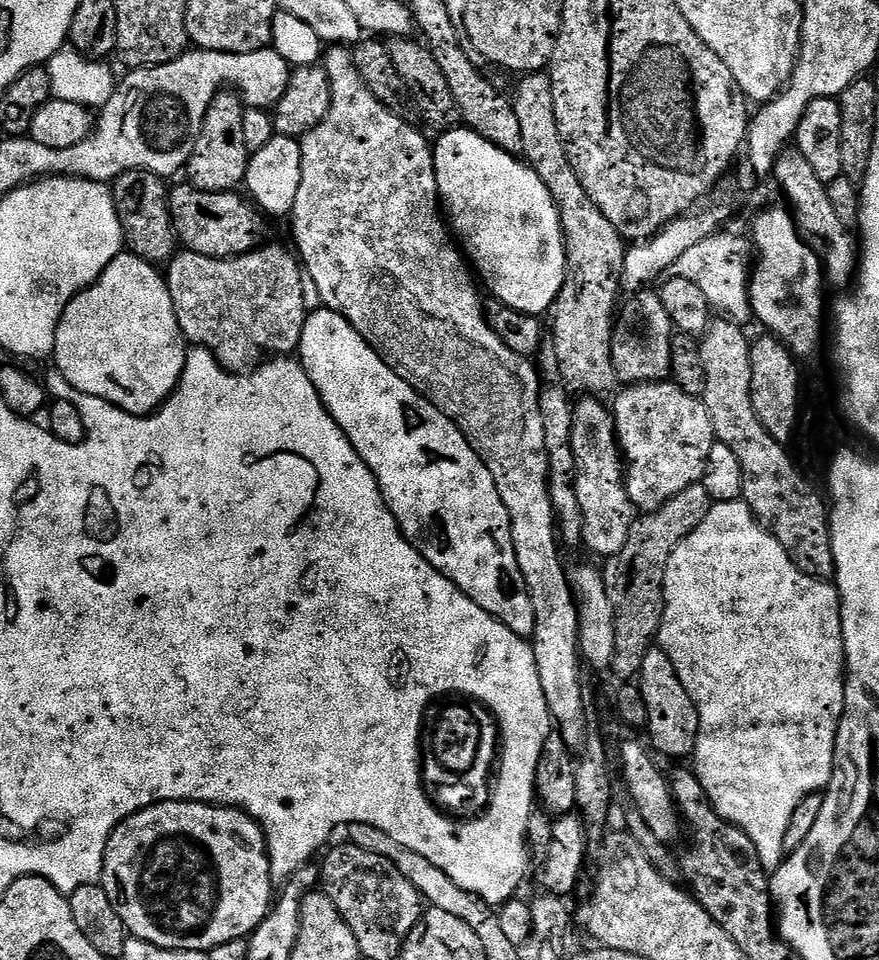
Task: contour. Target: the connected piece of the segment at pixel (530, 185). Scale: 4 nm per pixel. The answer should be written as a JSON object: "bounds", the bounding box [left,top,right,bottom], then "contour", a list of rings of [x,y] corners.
{"bounds":[432,126,564,317],"contour":[[[467,126],[452,128],[438,140],[432,157],[442,208],[475,275],[482,284],[484,279],[485,286],[496,295],[493,297],[499,303],[531,316],[543,317],[555,305],[564,285],[564,231],[550,190],[546,190],[542,178],[538,178],[536,171],[523,159],[498,150],[498,146],[486,142],[486,138]]]}

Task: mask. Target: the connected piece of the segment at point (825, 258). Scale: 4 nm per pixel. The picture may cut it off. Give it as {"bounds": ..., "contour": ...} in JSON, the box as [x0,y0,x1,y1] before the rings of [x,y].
{"bounds":[772,146,862,289],"contour":[[[789,146],[780,153],[772,176],[780,187],[781,194],[788,199],[786,204],[793,220],[796,221],[797,229],[807,237],[816,255],[819,256],[825,281],[831,287],[833,284],[836,288],[851,289],[858,276],[862,248],[853,229],[844,224],[834,210],[834,205],[830,202],[828,185],[822,182],[822,178],[818,178],[818,174],[814,174],[810,162],[806,162],[804,155],[795,146]]]}

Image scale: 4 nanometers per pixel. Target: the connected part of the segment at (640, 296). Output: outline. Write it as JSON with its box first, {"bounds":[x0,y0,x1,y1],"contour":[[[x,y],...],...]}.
{"bounds":[612,290,674,386],"contour":[[[641,290],[629,295],[627,299],[623,301],[615,317],[612,329],[612,361],[617,381],[624,386],[667,381],[674,372],[674,325],[670,314],[666,314],[660,293],[656,290]]]}

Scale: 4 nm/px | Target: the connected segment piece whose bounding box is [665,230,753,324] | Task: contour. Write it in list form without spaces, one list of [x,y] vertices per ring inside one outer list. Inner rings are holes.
[[[718,230],[714,235],[710,235],[698,242],[695,246],[690,246],[678,261],[665,273],[667,279],[674,277],[685,278],[698,286],[702,294],[706,295],[709,305],[717,311],[722,310],[730,320],[739,324],[746,324],[751,321],[752,303],[749,298],[750,287],[750,249],[751,241],[732,232]]]

